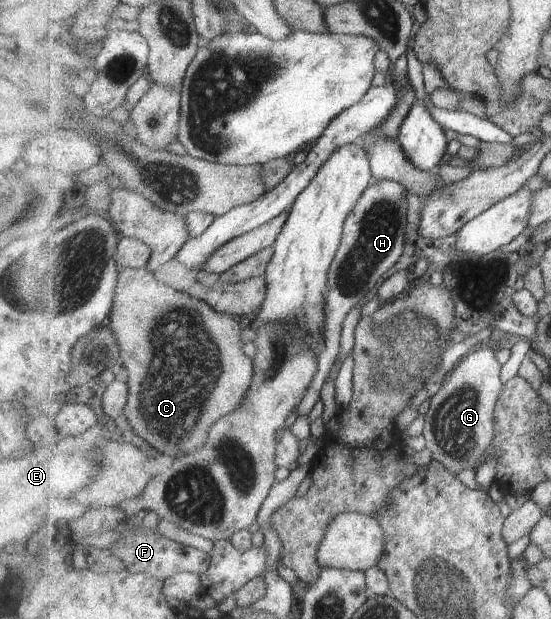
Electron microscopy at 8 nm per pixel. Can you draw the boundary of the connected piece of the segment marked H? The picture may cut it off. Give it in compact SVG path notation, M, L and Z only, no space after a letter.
M392 179L376 180L358 200L354 211L345 221L343 229L343 240L337 251L337 258L329 269L329 289L325 294L325 342L324 348L319 352L320 366L315 377L310 384L310 389L306 390L306 396L302 398L302 402L298 404L297 417L307 416L316 402L321 401L321 391L324 384L331 378L331 373L339 360L341 350L341 333L344 322L348 314L357 306L363 305L368 294L378 286L378 280L388 272L388 268L392 268L400 256L404 254L404 238L406 238L406 226L409 223L410 206L407 198L407 189L404 184Z

